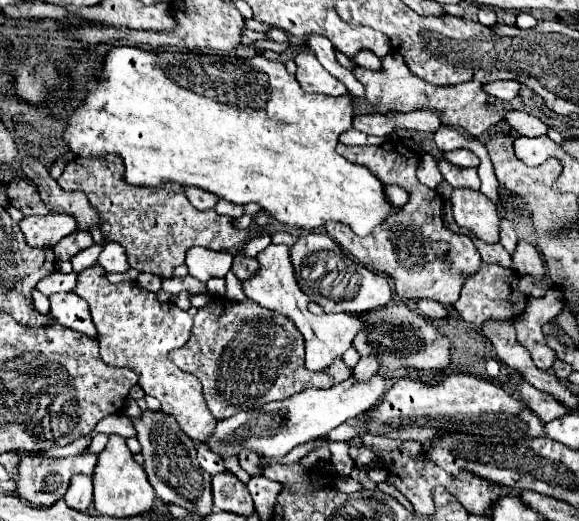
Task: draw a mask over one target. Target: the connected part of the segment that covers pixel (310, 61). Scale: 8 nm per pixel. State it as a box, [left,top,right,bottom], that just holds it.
[294,50,346,96]

